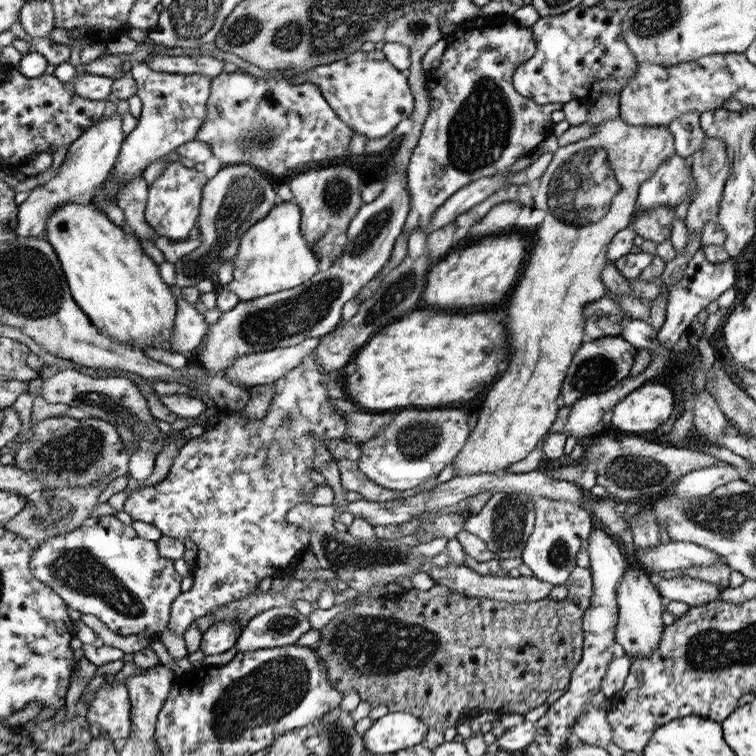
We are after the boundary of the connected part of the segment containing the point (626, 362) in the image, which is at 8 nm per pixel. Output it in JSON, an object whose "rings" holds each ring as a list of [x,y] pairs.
{"rings":[[[622,336],[604,337],[584,343],[576,352],[569,366],[568,374],[561,389],[560,403],[571,407],[583,396],[590,393],[599,394],[612,388],[620,380],[629,376],[632,364],[638,354],[639,349],[629,344]]]}

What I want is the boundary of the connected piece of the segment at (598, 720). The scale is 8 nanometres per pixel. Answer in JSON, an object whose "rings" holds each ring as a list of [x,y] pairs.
{"rings":[[[606,705],[602,708],[589,708],[576,719],[572,725],[572,735],[575,739],[590,745],[606,748],[612,740],[612,728],[607,719]]]}

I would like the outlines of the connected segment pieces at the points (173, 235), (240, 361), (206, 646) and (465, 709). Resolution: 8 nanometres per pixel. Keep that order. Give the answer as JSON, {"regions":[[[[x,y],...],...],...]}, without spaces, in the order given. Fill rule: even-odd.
{"regions":[[[[179,161],[167,162],[151,187],[150,197],[145,206],[147,224],[150,224],[160,236],[165,236],[171,241],[184,241],[188,232],[197,226],[200,196],[206,180],[208,178],[195,168],[187,168]]],[[[306,339],[295,346],[278,348],[258,355],[243,355],[237,357],[235,364],[228,366],[222,375],[229,382],[247,389],[274,383],[282,379],[288,370],[300,365],[311,356],[318,344],[319,340]]],[[[218,620],[202,635],[200,649],[205,655],[222,654],[238,642],[239,632],[230,620]]],[[[438,584],[426,591],[412,588],[412,590],[405,591],[400,595],[386,596],[381,600],[362,598],[362,601],[352,603],[352,606],[346,607],[346,610],[330,619],[319,630],[321,640],[318,642],[316,653],[324,659],[324,663],[328,667],[328,679],[332,680],[332,687],[336,687],[341,693],[346,694],[350,689],[356,689],[360,693],[360,700],[365,700],[372,708],[377,707],[379,704],[386,704],[390,713],[406,711],[418,717],[428,728],[427,736],[422,739],[421,744],[424,748],[432,750],[446,742],[444,739],[445,730],[455,726],[456,720],[458,720],[462,713],[464,713],[464,718],[467,718],[469,715],[473,717],[477,710],[480,712],[491,710],[497,713],[525,715],[530,710],[534,710],[534,708],[546,702],[546,697],[555,690],[566,690],[568,684],[570,684],[572,670],[582,660],[582,652],[584,652],[584,629],[582,629],[582,622],[584,622],[584,612],[586,612],[589,602],[590,600],[586,598],[580,600],[566,598],[557,602],[547,597],[534,602],[522,601],[511,603],[491,598],[464,596],[458,592],[453,592],[451,588]],[[448,604],[454,610],[454,616],[450,616],[454,620],[451,620],[445,614],[444,608],[448,608]]]]}

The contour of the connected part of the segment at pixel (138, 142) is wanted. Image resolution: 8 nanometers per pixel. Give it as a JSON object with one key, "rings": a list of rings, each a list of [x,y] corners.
{"rings":[[[129,62],[132,68],[130,74],[136,79],[137,93],[136,96],[142,101],[142,115],[126,138],[124,138],[123,148],[120,148],[119,158],[112,168],[111,175],[108,176],[104,183],[104,190],[98,198],[91,200],[102,213],[106,212],[106,201],[118,200],[118,189],[124,181],[142,177],[144,170],[152,162],[163,159],[170,154],[172,150],[182,147],[184,144],[196,140],[196,134],[200,131],[200,126],[206,122],[207,103],[211,96],[211,80],[204,74],[176,74],[169,72],[158,72],[152,70],[144,62]]]}

